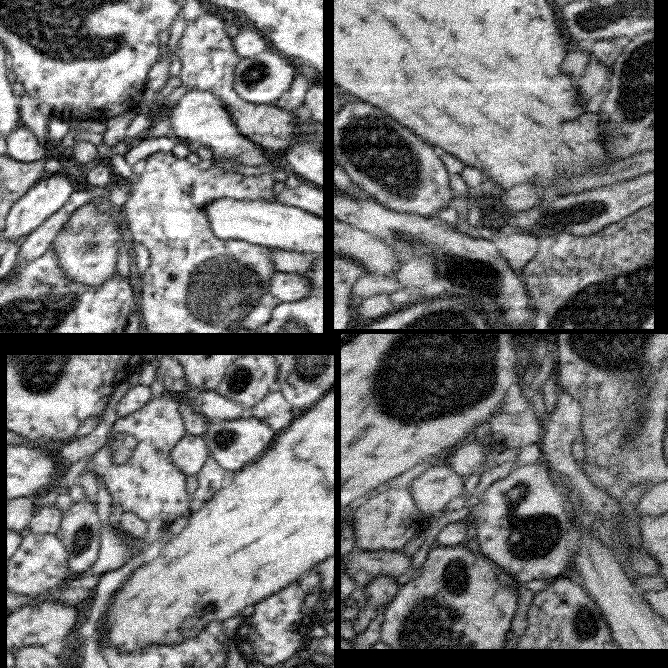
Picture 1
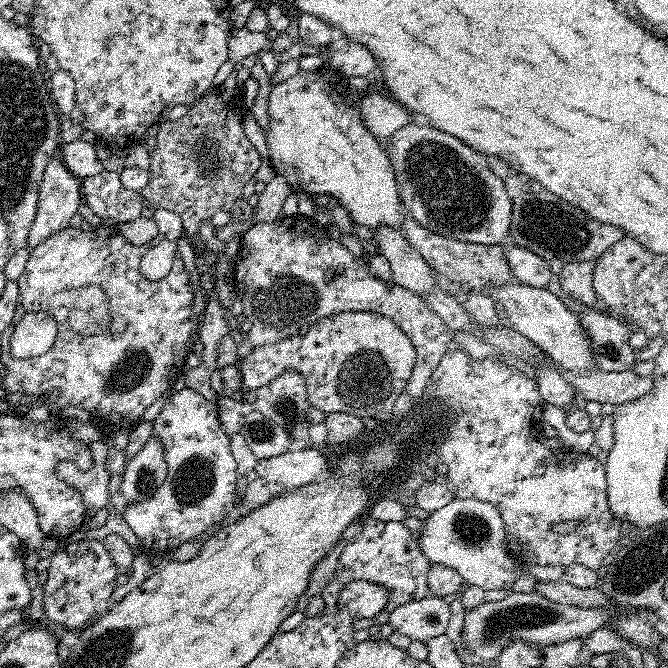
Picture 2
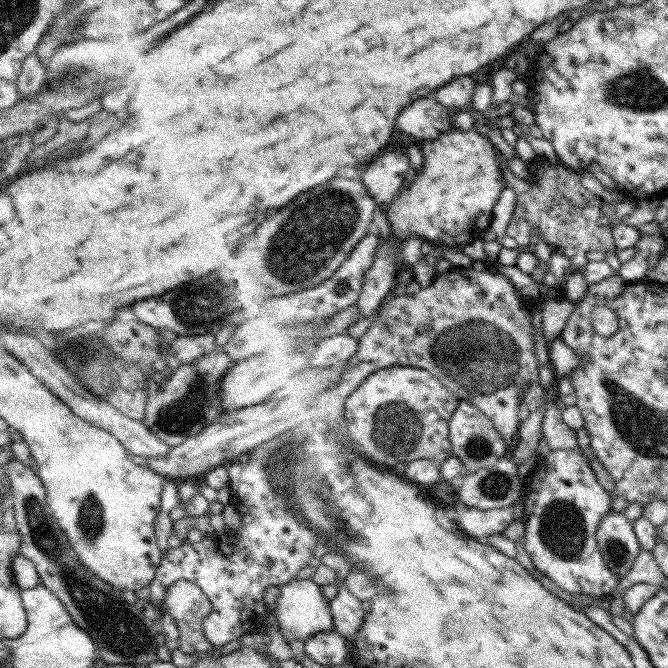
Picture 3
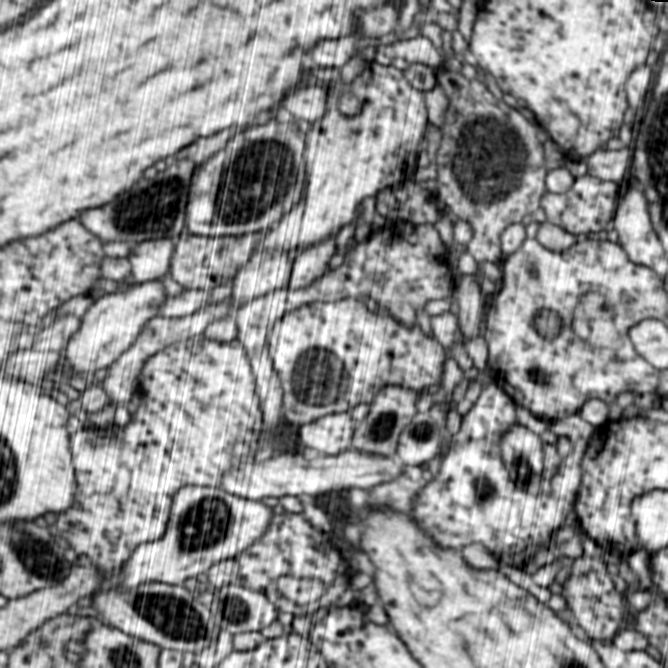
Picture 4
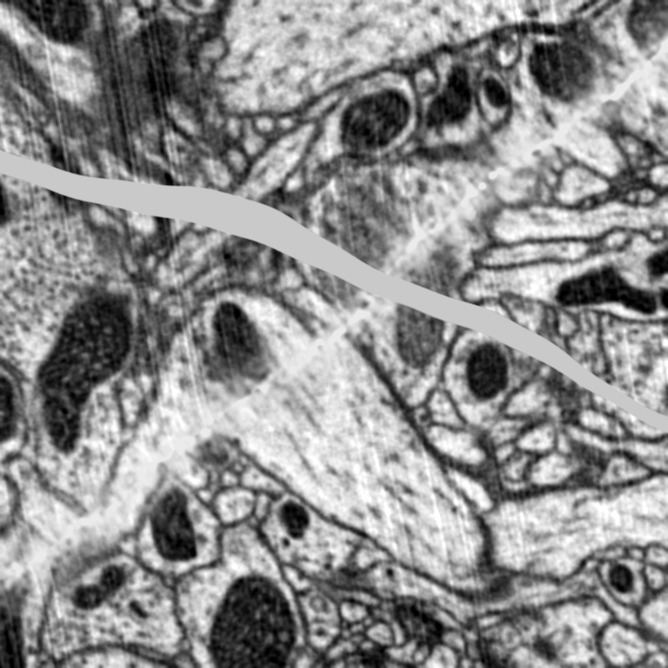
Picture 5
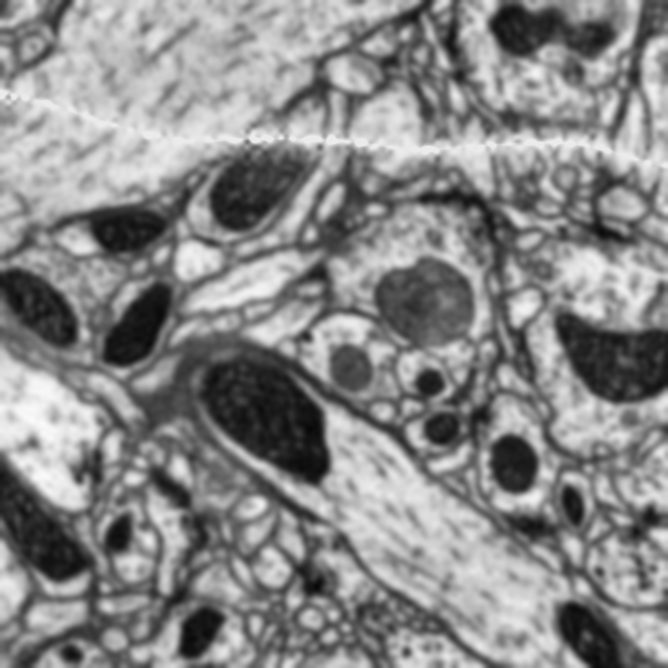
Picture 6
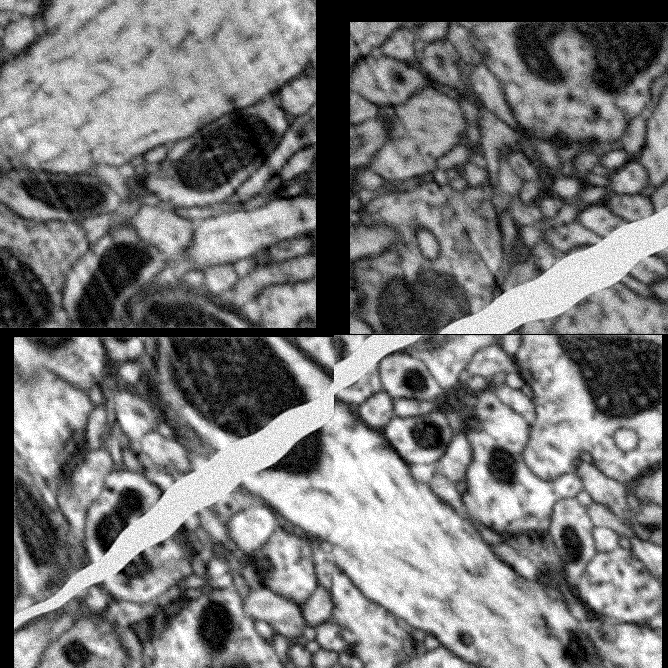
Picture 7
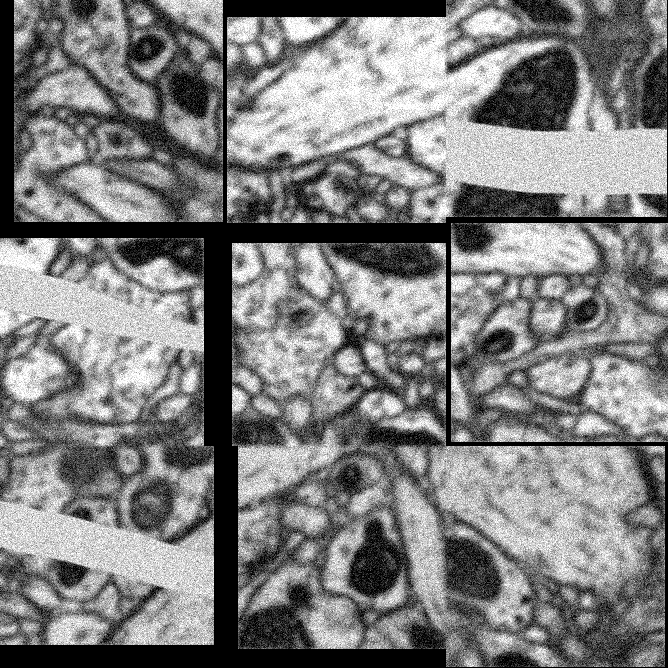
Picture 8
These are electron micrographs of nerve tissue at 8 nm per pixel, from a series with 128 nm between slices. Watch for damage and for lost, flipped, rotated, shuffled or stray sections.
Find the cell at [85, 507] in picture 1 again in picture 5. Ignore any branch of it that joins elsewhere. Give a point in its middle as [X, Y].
[625, 578]

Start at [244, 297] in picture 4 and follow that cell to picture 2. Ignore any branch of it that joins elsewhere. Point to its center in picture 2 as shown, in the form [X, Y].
[407, 270]

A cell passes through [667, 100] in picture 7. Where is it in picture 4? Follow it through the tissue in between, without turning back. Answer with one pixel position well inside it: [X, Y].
[632, 221]

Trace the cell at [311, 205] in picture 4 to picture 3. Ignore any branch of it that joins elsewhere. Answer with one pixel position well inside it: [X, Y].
[452, 202]

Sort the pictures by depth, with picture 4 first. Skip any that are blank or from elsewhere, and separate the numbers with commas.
4, 2, 3, 6, 7, 1, 8, 5

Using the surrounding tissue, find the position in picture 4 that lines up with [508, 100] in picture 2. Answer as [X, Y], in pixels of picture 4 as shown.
[192, 86]

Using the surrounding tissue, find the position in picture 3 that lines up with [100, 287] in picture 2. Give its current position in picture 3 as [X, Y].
[657, 344]

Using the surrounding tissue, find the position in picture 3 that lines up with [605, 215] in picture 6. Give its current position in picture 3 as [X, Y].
[663, 278]

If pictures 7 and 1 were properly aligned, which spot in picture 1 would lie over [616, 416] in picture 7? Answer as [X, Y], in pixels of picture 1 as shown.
[48, 398]

